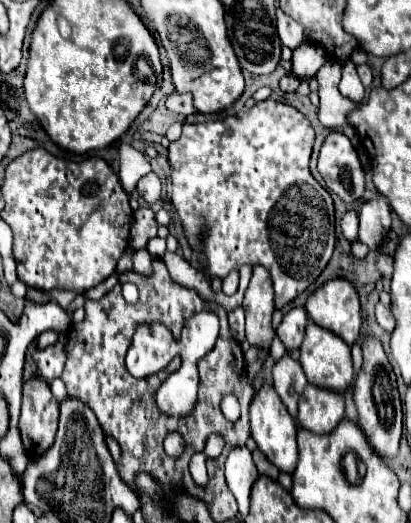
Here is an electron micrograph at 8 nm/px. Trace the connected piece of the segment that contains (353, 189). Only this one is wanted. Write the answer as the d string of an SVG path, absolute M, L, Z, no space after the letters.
M331 132L325 138L317 168L331 192L337 194L345 204L353 204L363 198L365 172L355 148L341 132Z

